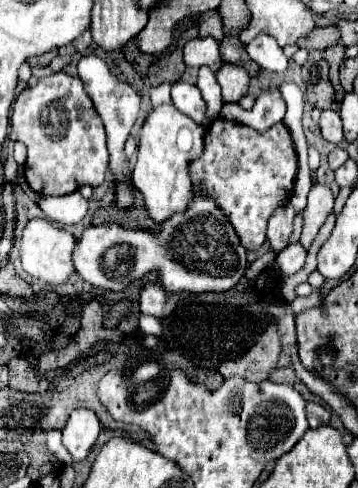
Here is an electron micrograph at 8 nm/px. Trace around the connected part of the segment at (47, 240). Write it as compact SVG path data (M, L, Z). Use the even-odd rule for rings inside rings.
M31 219L21 237L21 265L29 275L45 283L63 285L75 273L75 265L73 265L75 247L77 247L77 239L73 237L73 233L53 227L45 219Z

